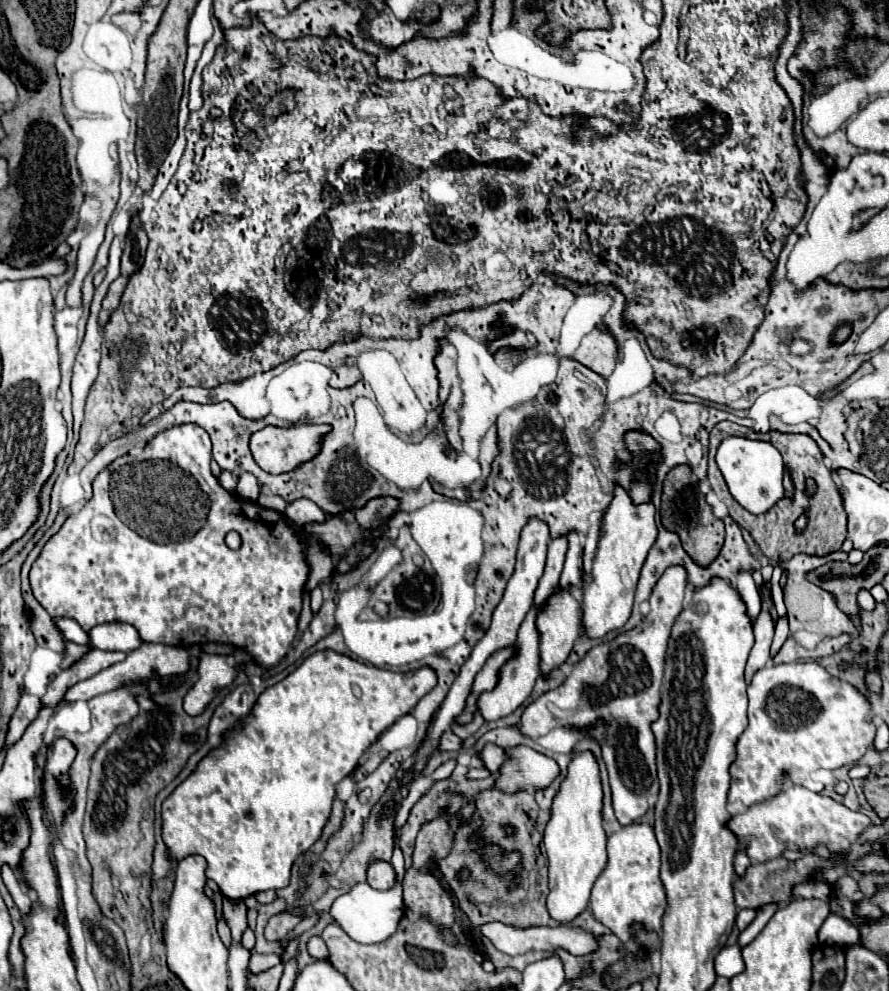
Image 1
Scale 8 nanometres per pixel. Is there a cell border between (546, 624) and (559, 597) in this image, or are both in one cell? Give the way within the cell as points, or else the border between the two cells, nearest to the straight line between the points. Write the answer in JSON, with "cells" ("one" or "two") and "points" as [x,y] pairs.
{"cells":"one","points":[[558,612]]}

